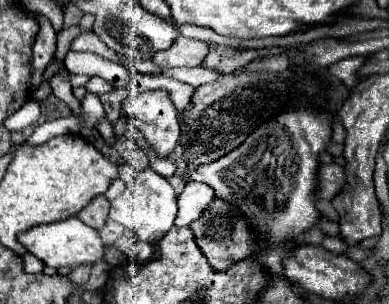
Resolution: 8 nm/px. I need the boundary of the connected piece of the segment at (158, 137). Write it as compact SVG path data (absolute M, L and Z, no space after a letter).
M147 90L129 96L123 102L123 112L145 134L147 142L159 156L169 156L179 142L179 116L165 90Z

